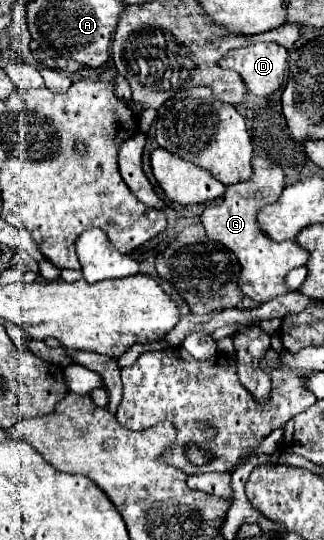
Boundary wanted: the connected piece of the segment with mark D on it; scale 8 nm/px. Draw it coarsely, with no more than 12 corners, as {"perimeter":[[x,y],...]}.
{"perimeter":[[276,42],[230,50],[220,66],[238,72],[250,94],[284,82],[288,50]]}

